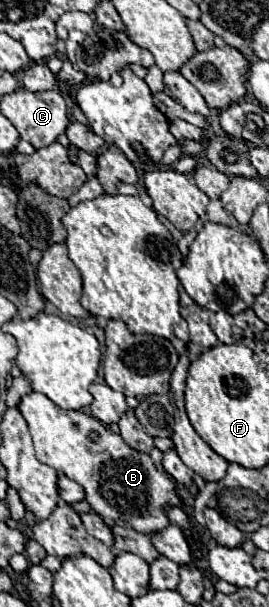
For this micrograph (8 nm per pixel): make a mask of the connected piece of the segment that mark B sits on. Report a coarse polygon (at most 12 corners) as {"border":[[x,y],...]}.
{"border":[[40,392],[18,410],[36,458],[102,518],[168,526],[172,480],[100,420]]}

